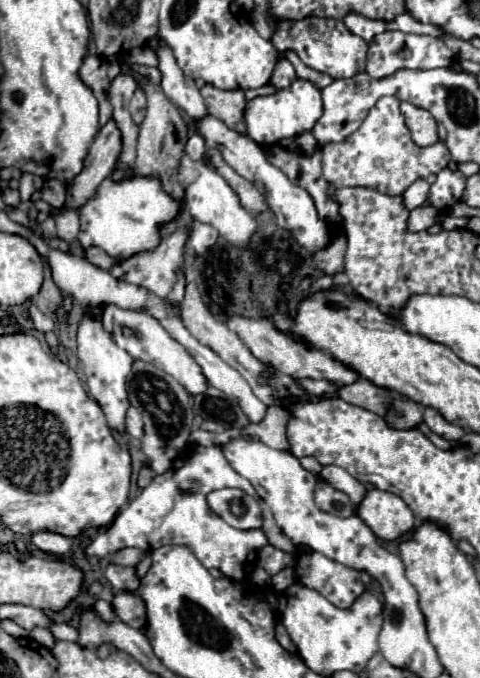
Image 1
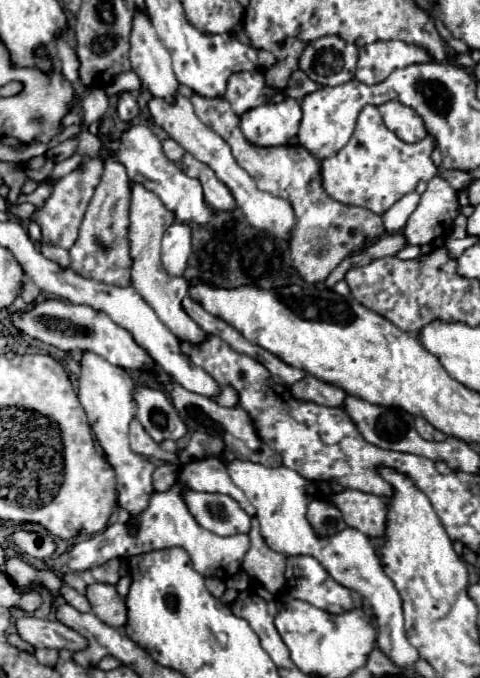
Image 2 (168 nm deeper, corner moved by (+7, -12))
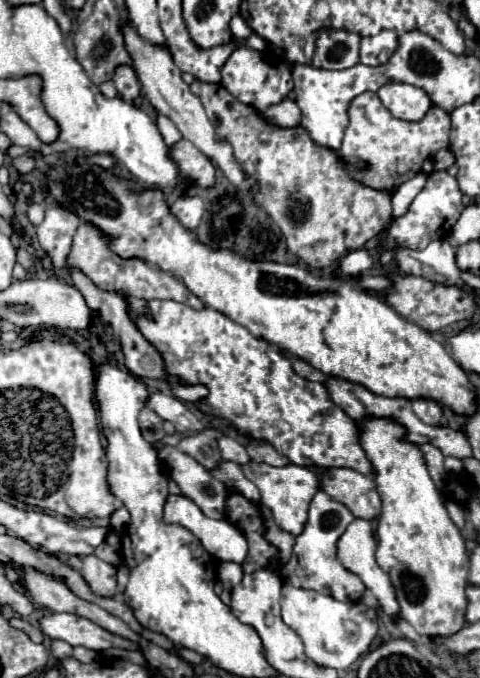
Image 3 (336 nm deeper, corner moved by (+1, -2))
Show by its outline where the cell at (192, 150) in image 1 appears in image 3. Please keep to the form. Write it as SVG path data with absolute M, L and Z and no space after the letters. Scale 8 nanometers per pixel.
M163 114L157 116L157 128L159 128L159 132L161 132L161 136L163 136L167 146L171 146L171 144L181 140L181 132L177 130L177 126L167 116L163 116Z

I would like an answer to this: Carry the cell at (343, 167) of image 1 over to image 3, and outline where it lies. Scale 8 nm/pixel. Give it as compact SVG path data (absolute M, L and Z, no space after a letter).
M365 92L353 98L353 102L349 104L349 126L343 136L343 146L337 150L337 154L349 162L363 160L369 164L367 170L355 170L349 172L349 176L375 190L393 192L403 182L421 172L423 160L433 158L441 148L449 146L449 128L451 118L439 106L431 106L427 116L419 122L405 122L393 118L375 92Z

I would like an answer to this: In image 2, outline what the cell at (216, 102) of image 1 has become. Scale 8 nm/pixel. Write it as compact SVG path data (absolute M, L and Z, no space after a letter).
M193 94L191 104L195 108L197 118L211 130L215 130L231 146L235 160L255 178L259 190L271 192L291 202L297 216L297 224L289 240L291 258L305 282L311 284L323 282L351 252L361 248L363 240L383 234L385 228L379 214L367 208L339 204L327 196L327 192L321 186L321 174L319 174L321 164L303 146L279 146L279 148L253 146L251 142L245 140L243 132L239 130L239 116L231 110L231 104L227 104L227 100L203 98L199 94Z

